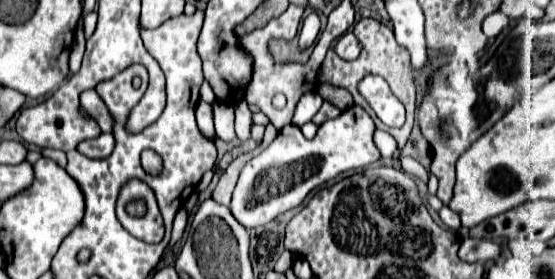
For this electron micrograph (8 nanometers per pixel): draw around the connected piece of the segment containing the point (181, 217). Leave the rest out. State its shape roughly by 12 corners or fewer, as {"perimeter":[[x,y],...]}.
{"perimeter":[[185,207],[179,209],[173,221],[171,241],[161,259],[181,239],[187,225]]}

